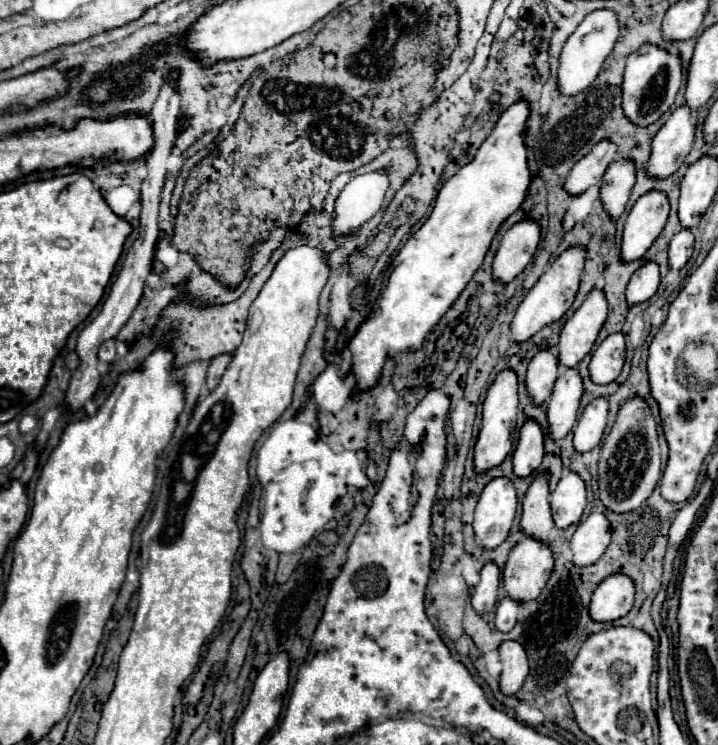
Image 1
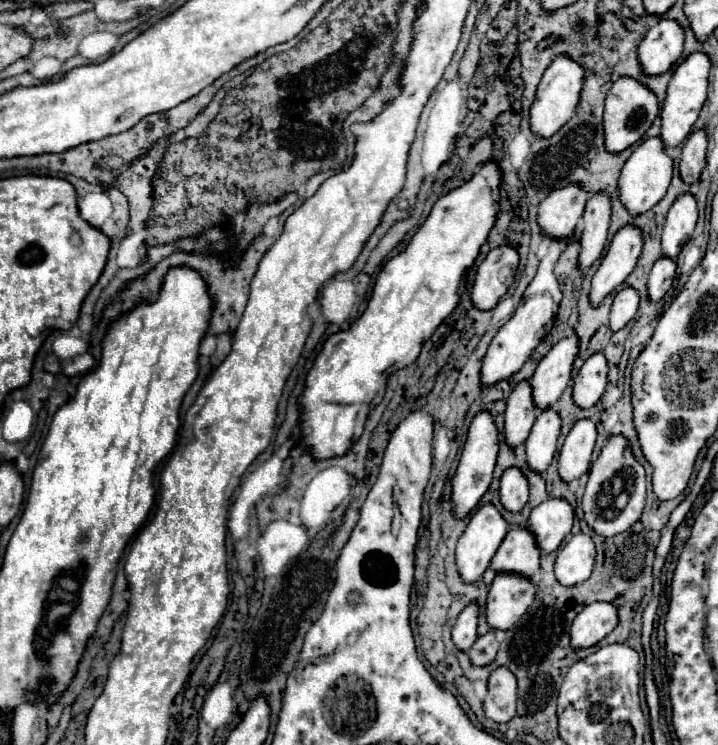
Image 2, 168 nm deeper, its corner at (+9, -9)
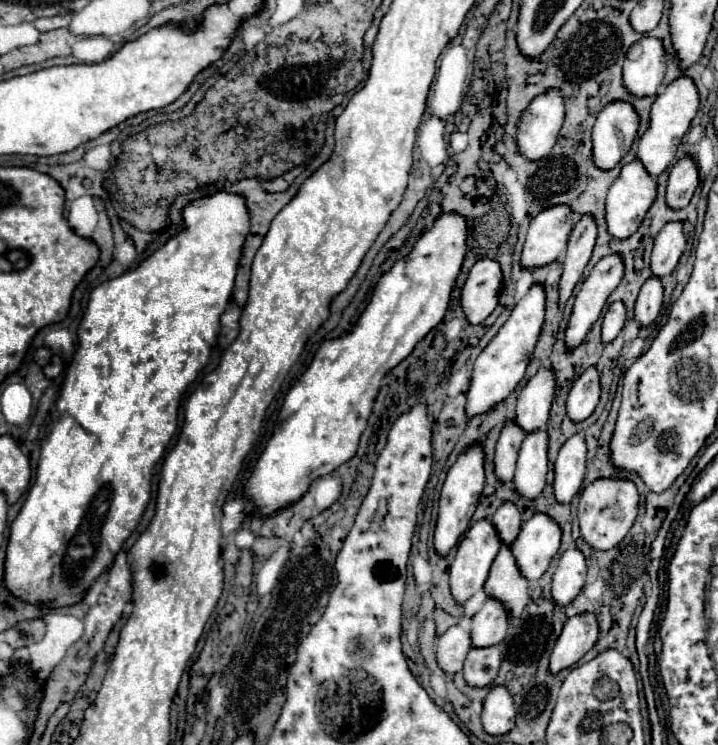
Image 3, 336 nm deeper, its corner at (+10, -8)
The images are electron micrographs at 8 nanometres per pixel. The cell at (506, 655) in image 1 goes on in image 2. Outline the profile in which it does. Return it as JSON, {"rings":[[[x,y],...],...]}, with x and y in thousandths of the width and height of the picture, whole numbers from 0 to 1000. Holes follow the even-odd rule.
{"rings":[[[692,897],[681,907],[681,932],[675,937],[675,961],[687,969],[706,972],[717,964],[720,913],[706,897]]]}

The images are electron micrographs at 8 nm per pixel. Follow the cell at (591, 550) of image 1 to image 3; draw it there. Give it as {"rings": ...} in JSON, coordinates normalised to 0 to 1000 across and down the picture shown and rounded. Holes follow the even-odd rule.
{"rings":[[[794,734],[777,750],[774,769],[769,774],[769,804],[772,809],[794,809],[813,788],[816,748],[805,734]]]}

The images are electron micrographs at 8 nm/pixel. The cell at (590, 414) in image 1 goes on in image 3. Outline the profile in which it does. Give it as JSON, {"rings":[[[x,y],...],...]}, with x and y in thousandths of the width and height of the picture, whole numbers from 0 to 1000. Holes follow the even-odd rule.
{"rings":[[[811,581],[797,584],[780,600],[772,632],[772,664],[780,675],[794,675],[808,659],[816,635],[816,589]]]}

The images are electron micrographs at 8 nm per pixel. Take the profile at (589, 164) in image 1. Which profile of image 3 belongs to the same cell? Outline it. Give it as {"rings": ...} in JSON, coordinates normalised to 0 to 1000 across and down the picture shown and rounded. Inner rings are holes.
{"rings":[[[772,275],[749,286],[738,297],[727,337],[727,358],[744,361],[774,350],[788,334],[802,294],[805,289],[794,275]]]}

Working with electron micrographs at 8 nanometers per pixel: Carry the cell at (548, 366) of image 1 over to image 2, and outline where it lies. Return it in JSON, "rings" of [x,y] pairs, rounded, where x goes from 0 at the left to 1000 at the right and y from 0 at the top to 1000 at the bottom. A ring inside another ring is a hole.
{"rings":[[[734,510],[720,515],[706,537],[703,550],[703,596],[709,601],[720,601],[731,596],[737,577],[748,561],[748,548],[740,534],[740,518]]]}

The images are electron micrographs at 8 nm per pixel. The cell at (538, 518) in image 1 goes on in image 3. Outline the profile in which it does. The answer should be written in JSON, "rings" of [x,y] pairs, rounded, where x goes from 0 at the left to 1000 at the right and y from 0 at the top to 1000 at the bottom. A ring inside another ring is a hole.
{"rings":[[[708,732],[694,740],[674,791],[680,799],[696,804],[702,815],[713,820],[713,826],[724,826],[724,820],[733,815],[738,783],[724,769],[719,748]]]}

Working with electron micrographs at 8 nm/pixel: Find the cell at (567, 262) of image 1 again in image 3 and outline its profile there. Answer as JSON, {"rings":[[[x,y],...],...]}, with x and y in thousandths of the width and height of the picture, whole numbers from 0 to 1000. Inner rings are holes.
{"rings":[[[744,380],[735,393],[724,401],[724,407],[716,412],[708,431],[696,439],[691,452],[677,463],[677,468],[666,477],[660,487],[657,501],[657,517],[652,525],[649,538],[649,557],[660,560],[669,554],[677,554],[691,541],[696,541],[708,528],[719,522],[724,509],[730,506],[733,490],[738,485],[738,477],[744,474],[744,466],[752,452],[752,442],[758,436],[760,426],[760,391],[755,380]]]}

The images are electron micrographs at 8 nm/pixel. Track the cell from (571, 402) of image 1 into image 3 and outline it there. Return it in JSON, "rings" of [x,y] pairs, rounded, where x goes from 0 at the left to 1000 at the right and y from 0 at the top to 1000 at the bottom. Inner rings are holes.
{"rings":[[[741,579],[730,587],[724,600],[716,638],[719,659],[735,670],[747,670],[760,651],[760,632],[763,632],[763,581]]]}

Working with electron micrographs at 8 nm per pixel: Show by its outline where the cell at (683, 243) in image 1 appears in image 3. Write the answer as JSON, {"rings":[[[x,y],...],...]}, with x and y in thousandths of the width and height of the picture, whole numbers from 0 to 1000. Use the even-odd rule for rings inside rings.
{"rings":[[[905,372],[897,380],[883,415],[886,431],[891,436],[905,436],[916,426],[922,412],[922,393],[925,393],[925,380],[919,372]]]}

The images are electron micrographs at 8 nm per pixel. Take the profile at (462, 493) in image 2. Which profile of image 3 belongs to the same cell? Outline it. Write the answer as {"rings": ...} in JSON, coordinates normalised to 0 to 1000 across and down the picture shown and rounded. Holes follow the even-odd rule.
{"rings":[[[657,595],[646,608],[638,611],[635,621],[627,627],[621,646],[616,651],[613,662],[613,686],[610,686],[610,699],[607,699],[607,715],[604,715],[604,734],[613,745],[621,745],[638,723],[649,715],[655,697],[660,691],[660,683],[666,678],[666,670],[674,656],[674,600],[671,595]]]}

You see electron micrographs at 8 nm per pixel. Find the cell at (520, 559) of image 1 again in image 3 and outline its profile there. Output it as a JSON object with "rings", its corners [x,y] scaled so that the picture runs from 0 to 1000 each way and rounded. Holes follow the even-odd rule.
{"rings":[[[680,801],[671,817],[657,828],[657,868],[682,868],[702,858],[710,839],[708,817],[688,801]]]}

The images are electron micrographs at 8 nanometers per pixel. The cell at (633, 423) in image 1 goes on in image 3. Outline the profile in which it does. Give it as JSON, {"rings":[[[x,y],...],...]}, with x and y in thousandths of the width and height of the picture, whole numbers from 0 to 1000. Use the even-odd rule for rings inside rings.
{"rings":[[[836,640],[813,654],[805,675],[805,699],[808,713],[816,729],[822,729],[827,737],[852,737],[858,734],[877,707],[883,705],[891,683],[891,662],[886,651],[877,643],[858,643],[858,640]]]}

